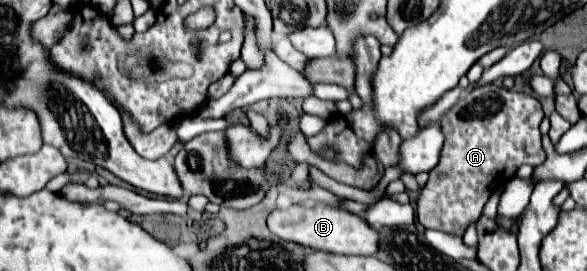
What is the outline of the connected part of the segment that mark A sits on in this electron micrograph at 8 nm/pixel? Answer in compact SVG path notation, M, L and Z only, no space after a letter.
M499 83L477 87L465 97L461 97L457 105L451 107L441 119L441 129L445 137L443 153L439 155L439 163L435 165L435 169L431 169L431 183L427 181L427 185L419 193L417 199L419 223L425 229L439 229L451 235L463 235L465 227L481 217L481 209L491 197L491 193L497 187L505 185L521 165L537 167L545 161L545 151L539 143L541 119L543 119L543 109L533 95L509 91Z

